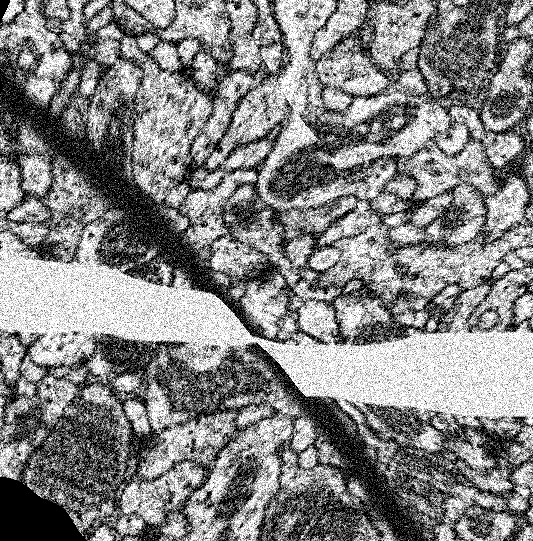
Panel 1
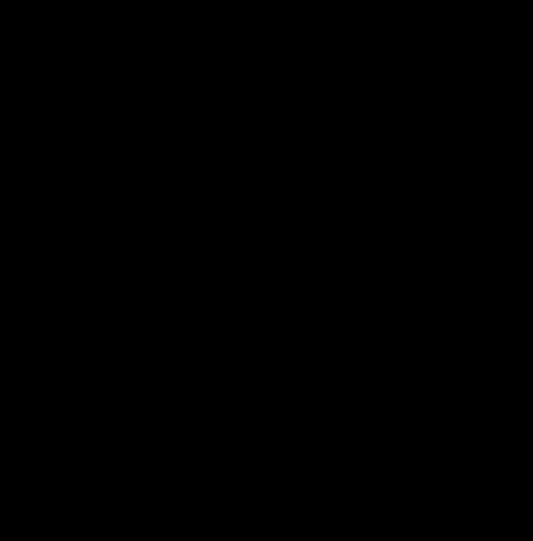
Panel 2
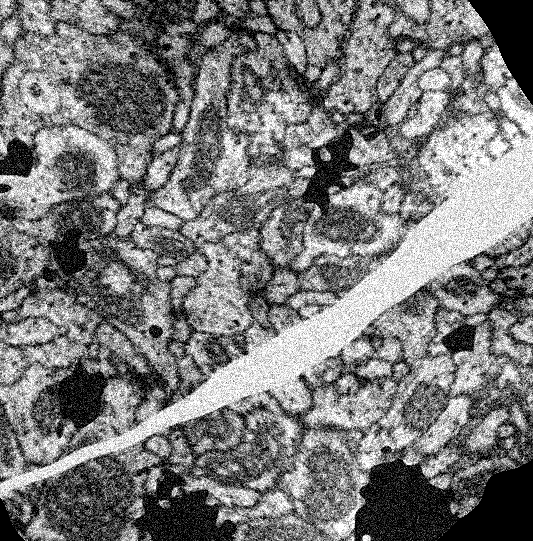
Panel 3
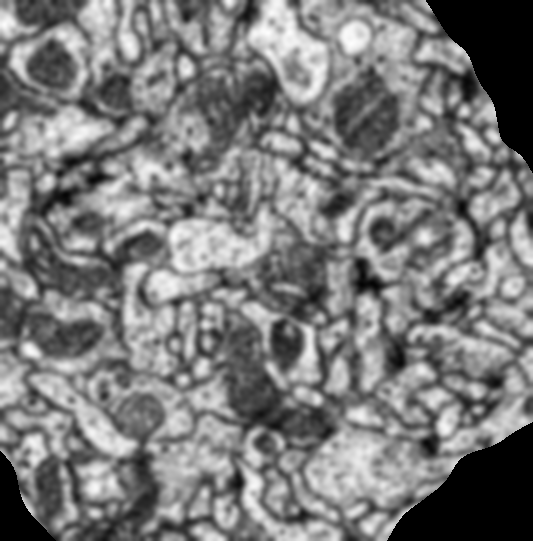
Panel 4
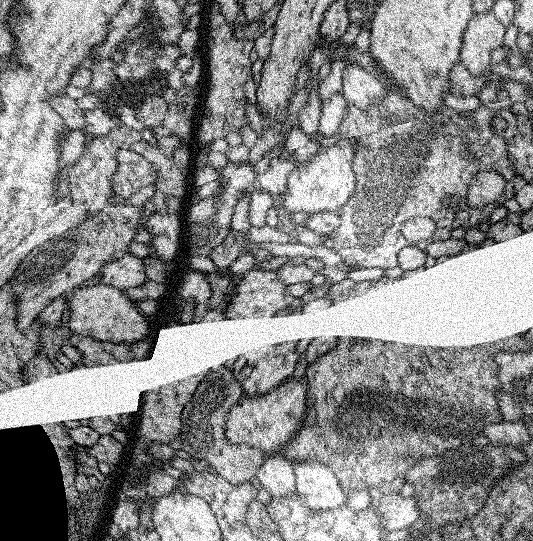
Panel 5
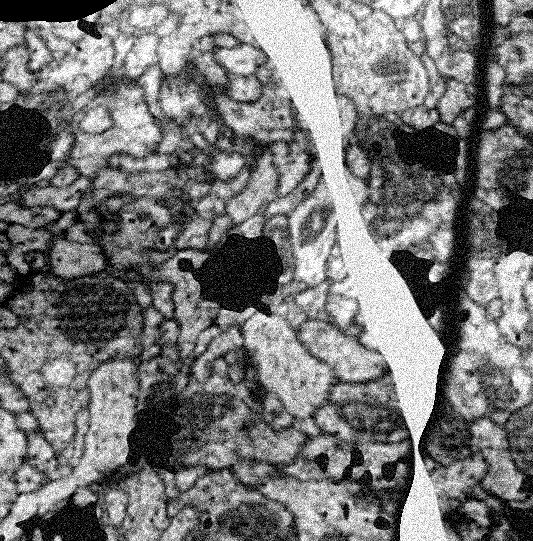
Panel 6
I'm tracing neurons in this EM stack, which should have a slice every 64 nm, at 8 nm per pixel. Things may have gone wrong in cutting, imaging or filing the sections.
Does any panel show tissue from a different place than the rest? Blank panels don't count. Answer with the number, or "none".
5

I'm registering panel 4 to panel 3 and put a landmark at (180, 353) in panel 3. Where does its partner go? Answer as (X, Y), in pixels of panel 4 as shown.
(135, 211)

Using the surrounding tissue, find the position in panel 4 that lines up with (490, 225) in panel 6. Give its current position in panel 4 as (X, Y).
(135, 426)

